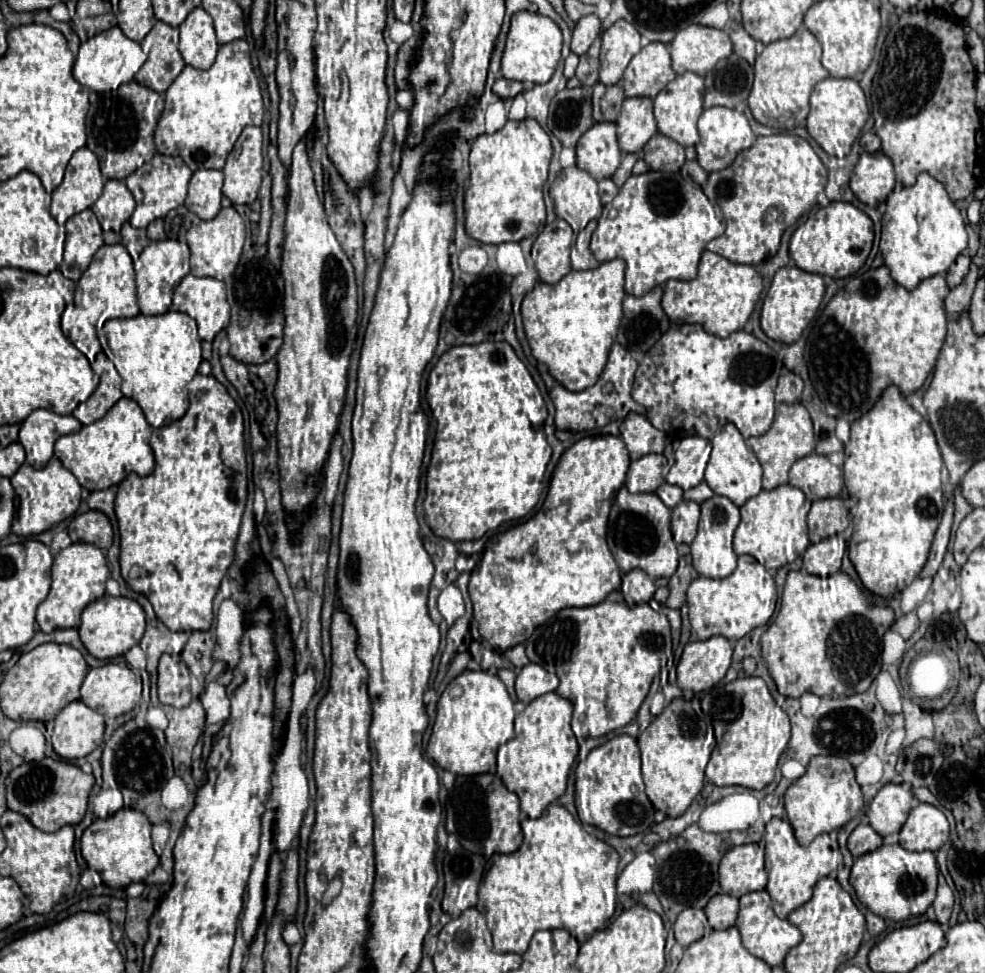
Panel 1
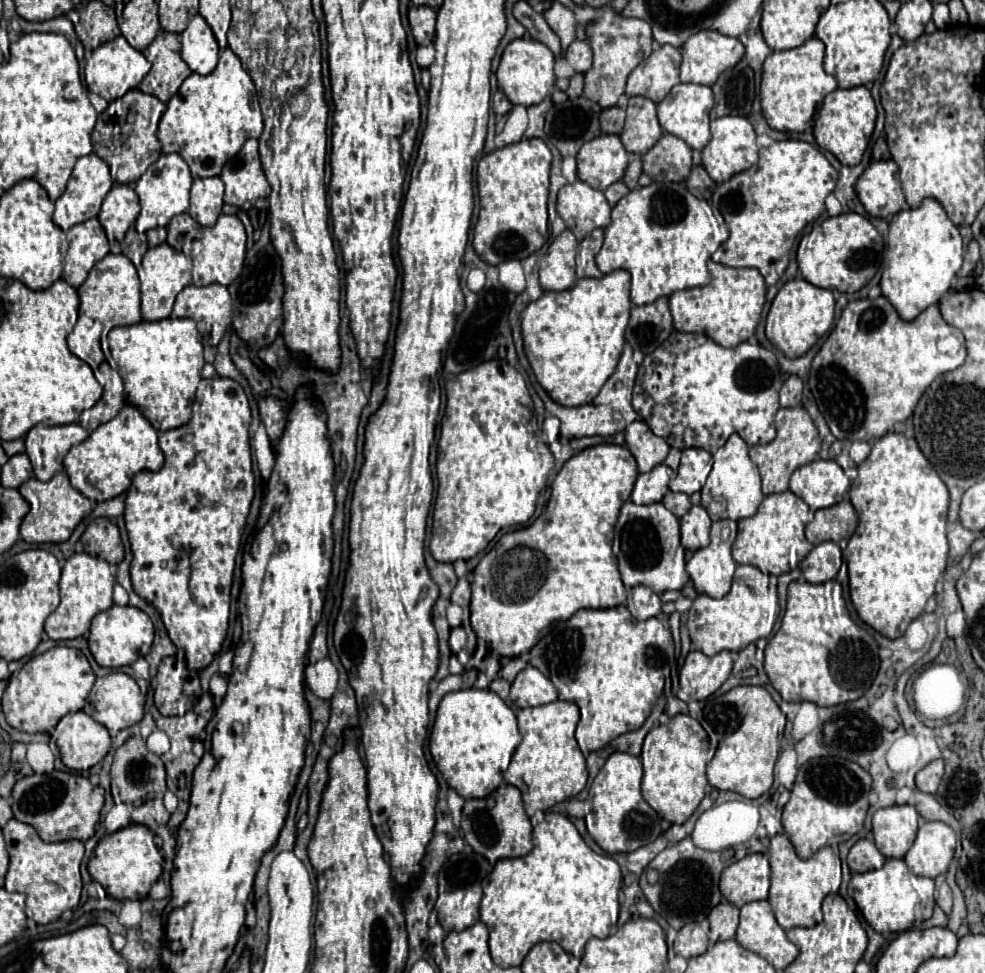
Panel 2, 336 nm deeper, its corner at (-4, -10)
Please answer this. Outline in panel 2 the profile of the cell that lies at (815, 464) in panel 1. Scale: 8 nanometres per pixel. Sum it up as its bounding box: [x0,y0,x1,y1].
[789,459,849,511]

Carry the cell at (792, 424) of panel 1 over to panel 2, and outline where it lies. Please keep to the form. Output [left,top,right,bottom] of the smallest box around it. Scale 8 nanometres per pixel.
[749,407,821,493]

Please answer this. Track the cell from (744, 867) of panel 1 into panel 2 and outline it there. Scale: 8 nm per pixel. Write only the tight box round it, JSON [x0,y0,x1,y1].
[719,853,769,907]

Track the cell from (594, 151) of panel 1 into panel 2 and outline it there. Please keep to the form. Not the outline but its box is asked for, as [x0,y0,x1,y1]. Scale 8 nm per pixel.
[577,135,629,191]

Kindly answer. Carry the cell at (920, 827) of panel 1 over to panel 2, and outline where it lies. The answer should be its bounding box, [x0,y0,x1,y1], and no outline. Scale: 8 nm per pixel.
[903,821,957,877]

